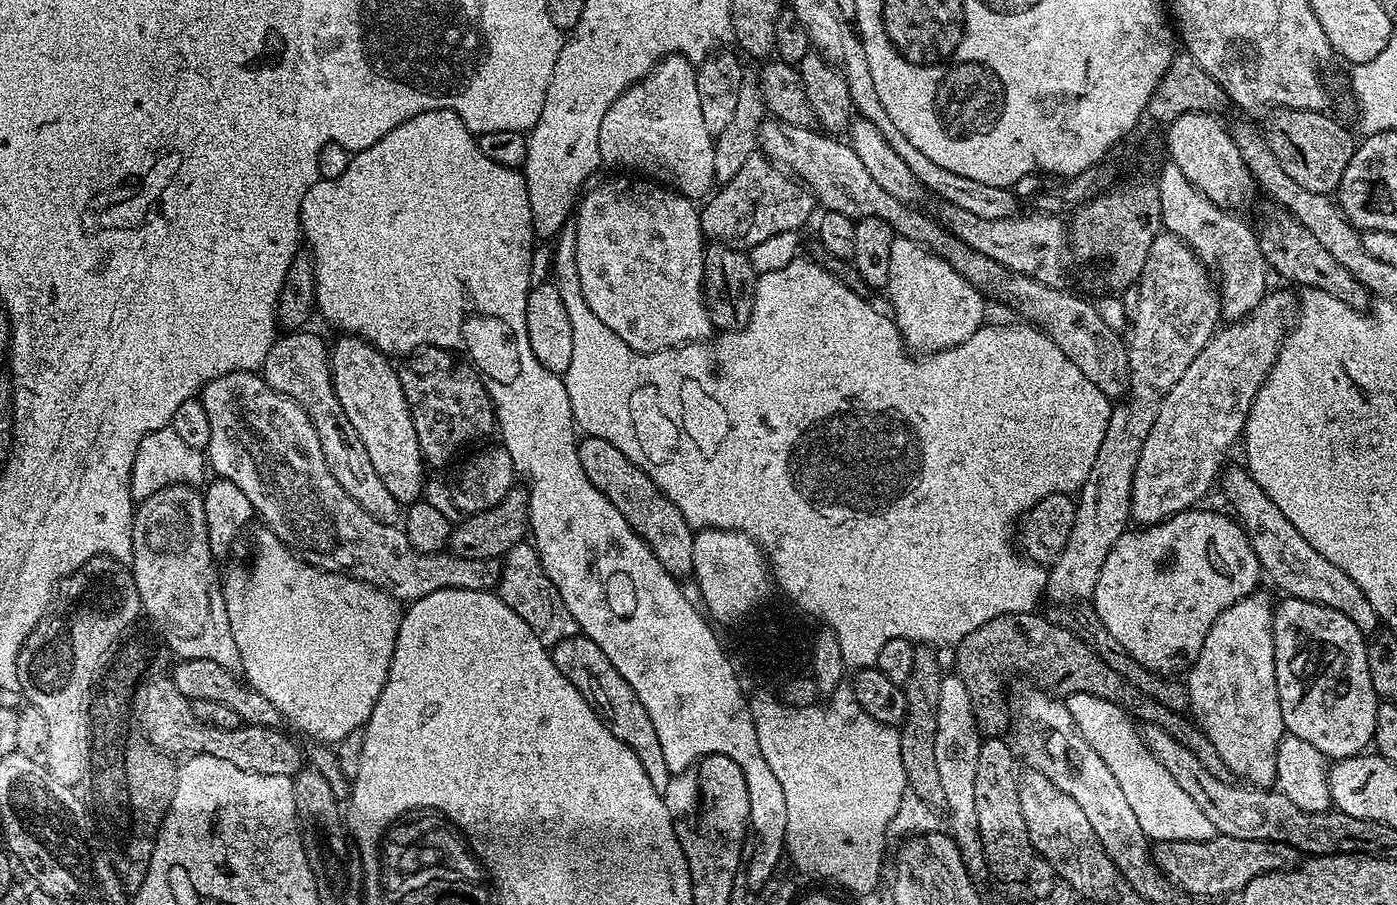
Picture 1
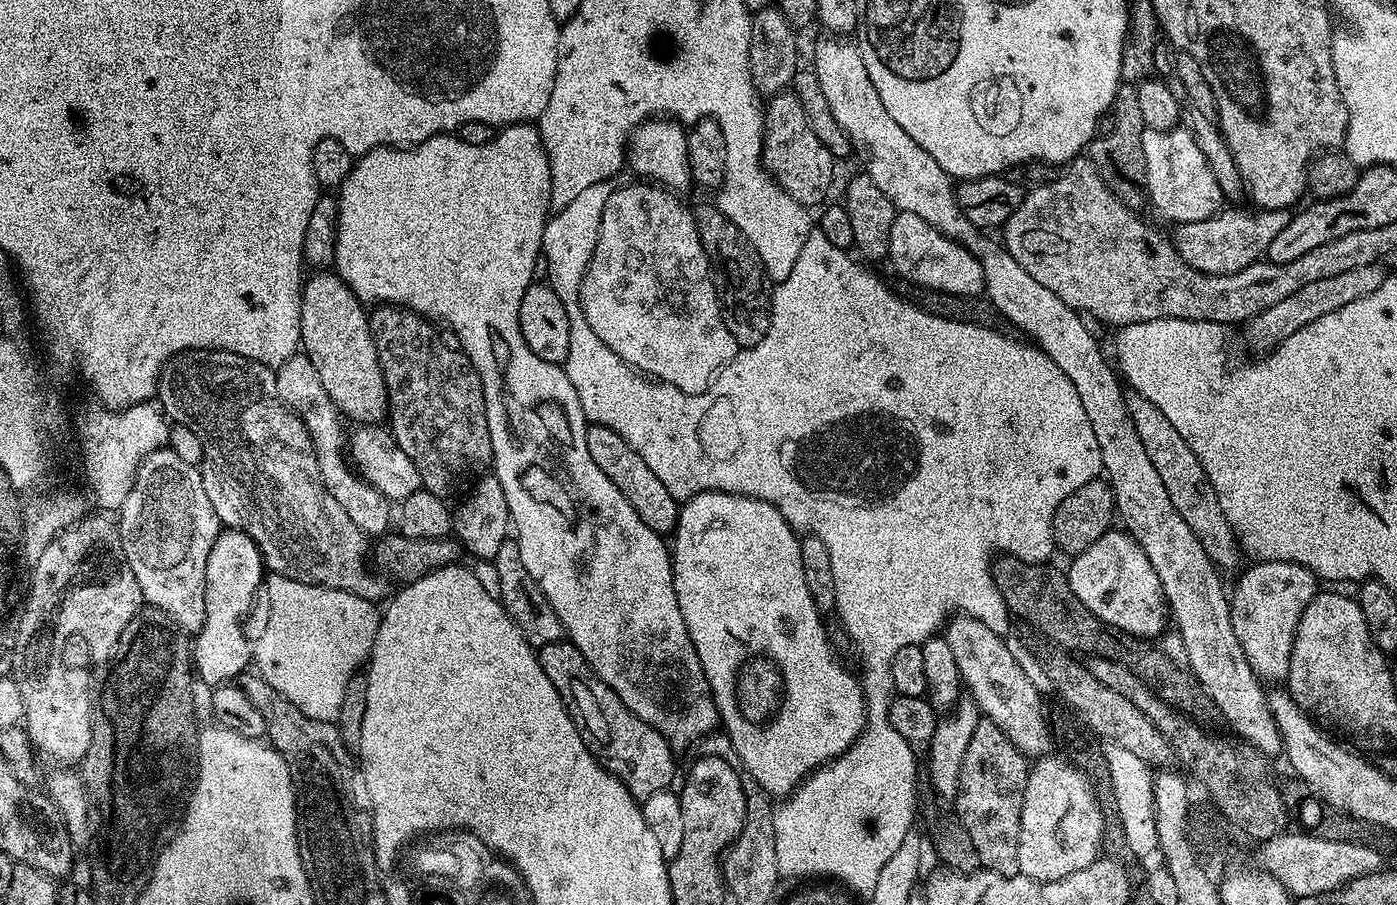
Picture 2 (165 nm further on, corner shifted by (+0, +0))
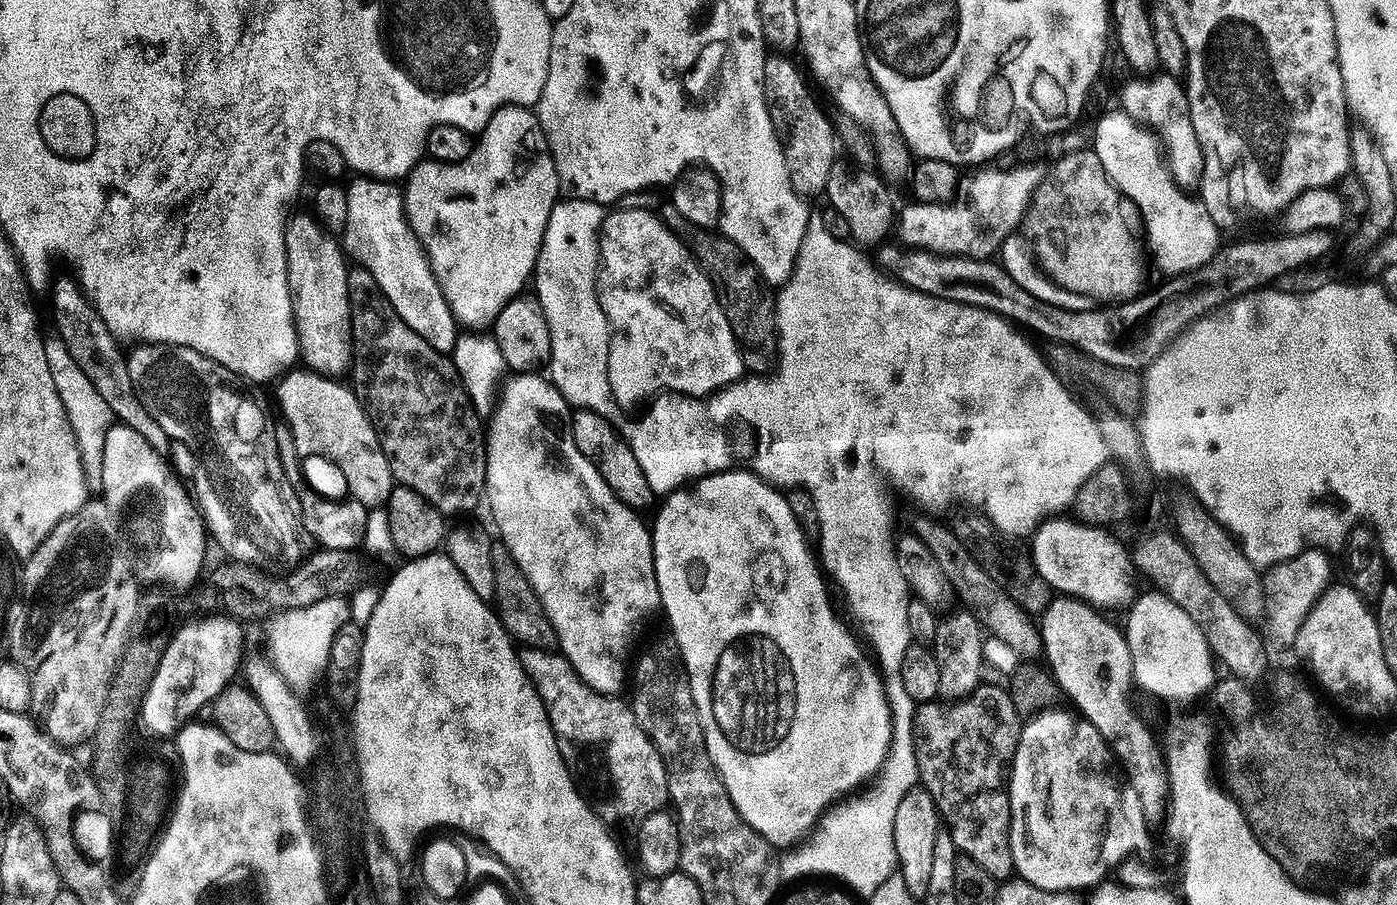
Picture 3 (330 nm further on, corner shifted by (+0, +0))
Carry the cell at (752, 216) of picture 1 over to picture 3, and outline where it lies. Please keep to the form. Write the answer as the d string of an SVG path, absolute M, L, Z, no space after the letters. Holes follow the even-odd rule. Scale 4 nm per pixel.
M772 54L764 61L764 97L776 134L784 146L784 157L795 192L813 198L828 187L830 170L838 162L838 137L830 116L816 105L804 76L784 54Z

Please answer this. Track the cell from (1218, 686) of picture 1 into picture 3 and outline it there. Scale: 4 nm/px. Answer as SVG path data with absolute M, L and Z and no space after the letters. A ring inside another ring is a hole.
M1320 550L1300 552L1284 564L1273 564L1263 573L1264 609L1262 615L1262 636L1269 645L1277 644L1280 648L1291 649L1296 642L1296 635L1318 598L1333 583L1332 568L1328 565L1329 557Z

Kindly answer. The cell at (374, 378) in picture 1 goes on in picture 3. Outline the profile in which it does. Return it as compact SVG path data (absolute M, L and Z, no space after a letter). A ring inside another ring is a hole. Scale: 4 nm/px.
M293 215L284 235L288 289L292 316L296 319L296 340L300 344L299 359L325 378L340 378L352 366L352 305L348 302L347 286L350 268L341 245L325 231L315 215L307 215Z

